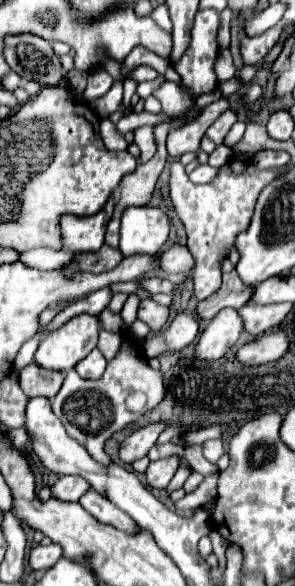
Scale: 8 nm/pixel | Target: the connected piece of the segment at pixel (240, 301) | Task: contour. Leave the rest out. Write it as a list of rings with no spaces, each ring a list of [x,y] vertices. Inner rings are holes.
[[[230,270],[230,272],[224,272],[222,274],[222,286],[216,294],[212,294],[208,300],[204,302],[198,302],[196,306],[196,314],[204,320],[210,320],[216,316],[216,312],[220,308],[242,308],[248,304],[248,300],[252,298],[254,294],[254,288],[250,288],[248,284],[242,282],[242,278],[238,276],[236,270]]]

